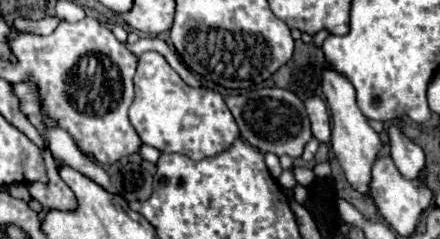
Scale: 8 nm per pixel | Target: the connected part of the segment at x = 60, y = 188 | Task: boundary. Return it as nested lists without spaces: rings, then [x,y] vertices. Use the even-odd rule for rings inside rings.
[[[46,147],[42,151],[44,155],[44,163],[46,163],[46,175],[48,175],[48,183],[40,183],[40,181],[34,181],[34,183],[28,183],[28,191],[30,195],[44,207],[44,209],[72,209],[76,207],[76,199],[72,195],[72,191],[68,189],[68,185],[60,179],[58,171],[56,171],[56,163],[54,163],[54,157],[50,153],[50,149]]]

